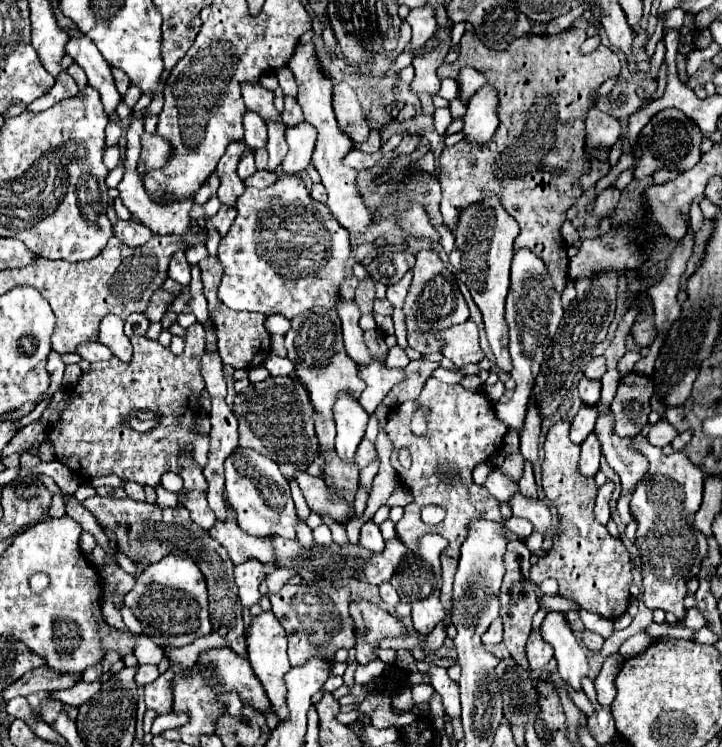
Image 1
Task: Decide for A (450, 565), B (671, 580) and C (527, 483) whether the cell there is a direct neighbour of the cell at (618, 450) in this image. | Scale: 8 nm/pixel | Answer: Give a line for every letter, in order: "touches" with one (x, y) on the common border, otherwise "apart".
A: apart
B: touches (644, 457)
C: apart

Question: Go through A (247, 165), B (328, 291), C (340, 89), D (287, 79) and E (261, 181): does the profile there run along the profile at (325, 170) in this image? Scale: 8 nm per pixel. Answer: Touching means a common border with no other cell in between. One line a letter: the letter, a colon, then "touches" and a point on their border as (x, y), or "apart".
A: apart
B: touches (335, 219)
C: touches (335, 117)
D: touches (294, 79)
E: apart

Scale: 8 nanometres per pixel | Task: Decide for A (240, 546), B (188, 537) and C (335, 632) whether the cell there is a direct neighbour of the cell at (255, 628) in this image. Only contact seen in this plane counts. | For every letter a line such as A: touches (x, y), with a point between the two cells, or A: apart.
A: apart
B: touches (246, 647)
C: touches (285, 634)

